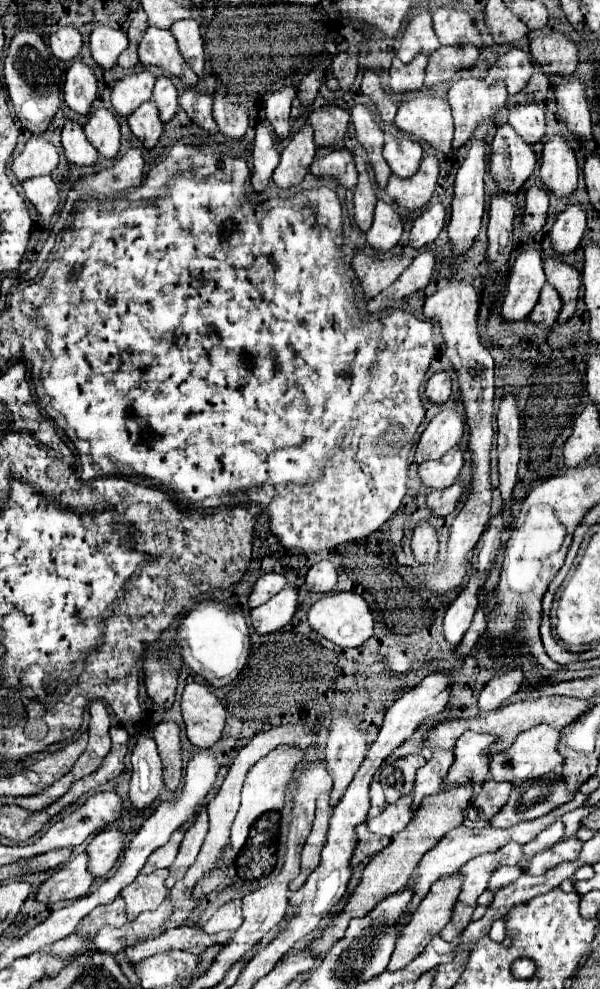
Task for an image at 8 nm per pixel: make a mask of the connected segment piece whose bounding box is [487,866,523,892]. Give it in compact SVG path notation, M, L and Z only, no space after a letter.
M501 866L501 868L491 876L491 880L489 880L489 888L487 888L487 890L497 892L497 890L501 890L503 886L515 882L521 874L523 874L523 870L521 870L519 866Z

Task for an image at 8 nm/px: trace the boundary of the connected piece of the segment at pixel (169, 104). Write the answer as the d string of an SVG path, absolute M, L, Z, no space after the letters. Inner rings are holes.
M159 76L159 78L155 80L153 100L157 102L161 120L163 120L163 122L171 120L173 114L177 112L177 108L179 108L179 104L177 104L177 88L175 88L175 84L171 82L171 78Z

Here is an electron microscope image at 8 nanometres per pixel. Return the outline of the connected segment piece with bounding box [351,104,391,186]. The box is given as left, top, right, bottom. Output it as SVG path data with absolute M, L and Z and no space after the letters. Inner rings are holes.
M357 104L351 110L351 120L353 120L353 126L355 126L357 140L361 142L361 146L369 154L369 160L371 160L377 184L385 186L391 170L389 170L389 166L387 166L385 158L383 158L383 136L385 134L379 128L379 122L377 122L373 110L363 106L363 104Z

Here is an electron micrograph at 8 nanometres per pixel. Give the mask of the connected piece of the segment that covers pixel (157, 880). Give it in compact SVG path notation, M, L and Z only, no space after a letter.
M161 868L159 872L151 872L151 874L141 872L135 878L135 882L123 888L121 896L127 904L129 920L135 920L145 910L155 910L165 900L165 896L169 894L169 890L163 884L167 876L169 876L167 868Z

